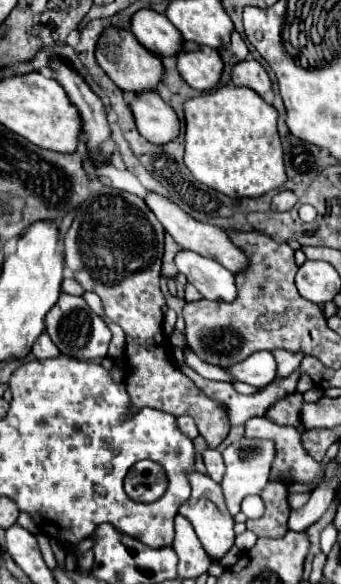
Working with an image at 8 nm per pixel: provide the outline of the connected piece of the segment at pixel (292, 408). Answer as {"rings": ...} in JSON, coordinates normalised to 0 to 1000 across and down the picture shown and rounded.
{"rings":[[[868,670],[856,676],[833,676],[833,683],[815,683],[786,704],[780,714],[798,717],[815,728],[862,728],[880,731],[880,693],[886,693],[886,676]]]}

